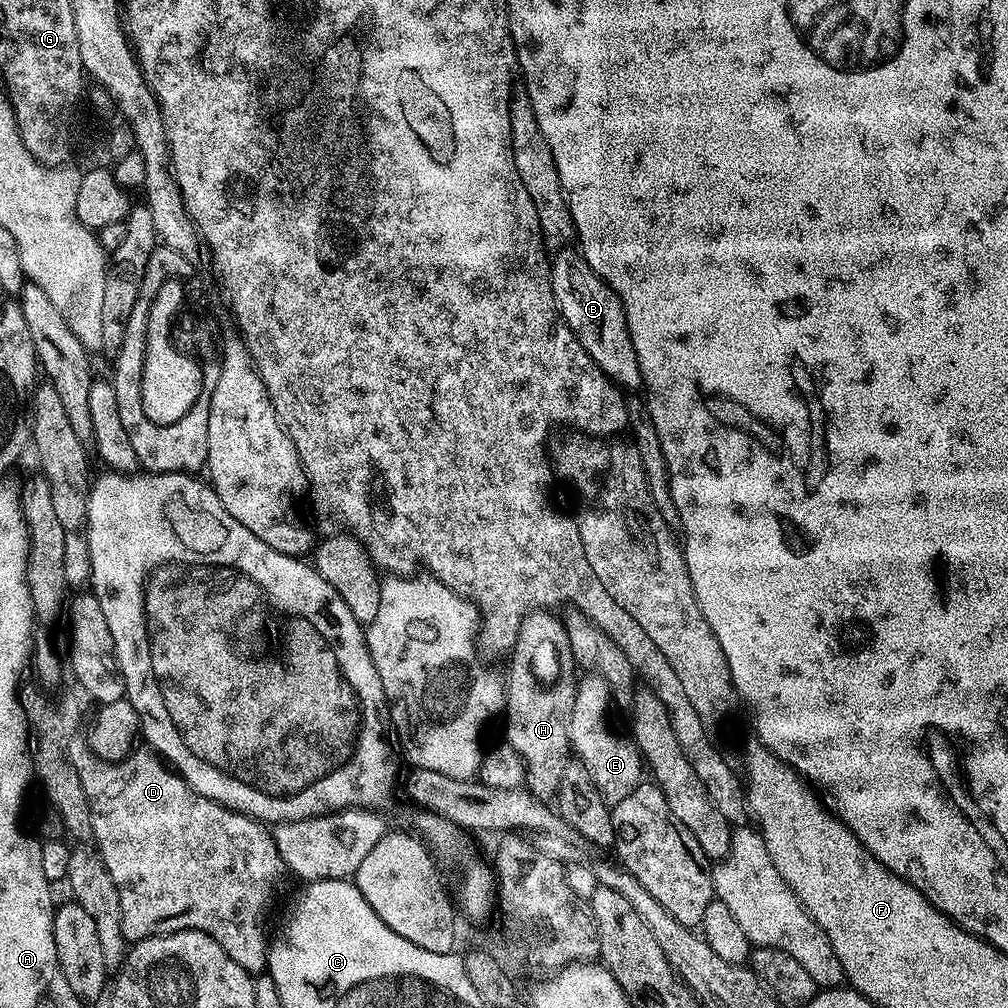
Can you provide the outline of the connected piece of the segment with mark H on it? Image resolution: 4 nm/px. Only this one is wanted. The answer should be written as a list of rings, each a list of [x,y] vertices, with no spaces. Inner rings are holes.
[[[533,610],[524,617],[516,645],[512,648],[508,664],[508,678],[506,677],[506,691],[504,693],[503,739],[522,758],[524,763],[524,784],[532,795],[548,802],[556,795],[562,782],[562,774],[570,763],[573,755],[568,723],[570,714],[574,710],[576,685],[578,683],[578,667],[572,656],[571,644],[568,641],[566,624],[558,620],[556,615],[546,610]],[[543,672],[552,672],[552,680],[544,681]]]

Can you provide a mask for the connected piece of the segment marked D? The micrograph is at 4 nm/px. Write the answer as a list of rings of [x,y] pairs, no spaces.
[[[69,743],[68,757],[74,770],[78,770],[78,778],[82,778],[82,790],[88,795],[94,847],[106,870],[110,870],[114,886],[118,886],[125,941],[195,928],[213,936],[218,946],[248,973],[263,973],[270,943],[269,937],[264,937],[264,911],[280,880],[280,872],[285,871],[271,831],[261,821],[198,794],[155,751],[136,750],[125,760],[111,764],[94,755],[87,743],[76,743]]]

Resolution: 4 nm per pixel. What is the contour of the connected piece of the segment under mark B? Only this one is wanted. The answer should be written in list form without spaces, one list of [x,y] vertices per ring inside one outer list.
[[[565,250],[551,261],[552,289],[560,317],[570,326],[578,342],[590,354],[590,358],[617,388],[639,389],[644,383],[638,366],[638,354],[634,354],[634,342],[626,326],[626,314],[618,294],[584,261],[576,250]]]

